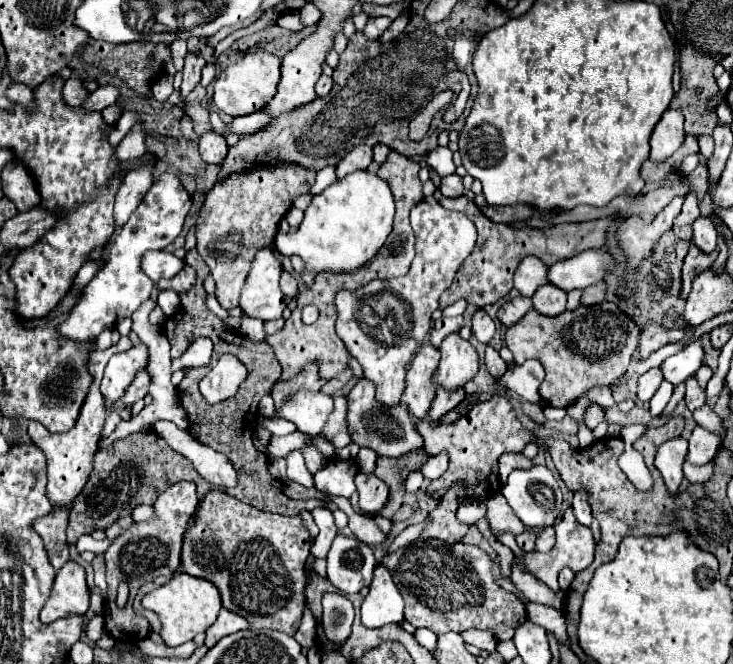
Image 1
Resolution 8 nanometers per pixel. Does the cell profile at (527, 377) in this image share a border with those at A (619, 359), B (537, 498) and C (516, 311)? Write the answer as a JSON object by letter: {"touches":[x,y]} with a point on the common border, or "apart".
{"A":{"touches":[543,368]},"B":"apart","C":"apart"}

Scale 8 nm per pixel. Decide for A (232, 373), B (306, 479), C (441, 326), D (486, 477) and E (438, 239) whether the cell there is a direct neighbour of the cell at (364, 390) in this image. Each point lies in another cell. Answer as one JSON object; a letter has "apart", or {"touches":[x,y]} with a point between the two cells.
{"A":"apart","B":"apart","C":"apart","D":{"touches":[419,433]},"E":{"touches":[376,394]}}

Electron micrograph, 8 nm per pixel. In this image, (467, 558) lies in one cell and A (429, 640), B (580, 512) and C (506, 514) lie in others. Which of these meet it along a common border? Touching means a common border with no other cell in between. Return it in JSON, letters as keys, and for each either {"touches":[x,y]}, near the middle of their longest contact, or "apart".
{"A":{"touches":[427,628]},"B":"apart","C":"apart"}

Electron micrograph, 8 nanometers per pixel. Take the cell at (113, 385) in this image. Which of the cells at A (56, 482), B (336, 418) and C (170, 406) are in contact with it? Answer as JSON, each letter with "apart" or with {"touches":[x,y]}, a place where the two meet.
{"A":{"touches":[102,396]},"B":"apart","C":{"touches":[148,353]}}

